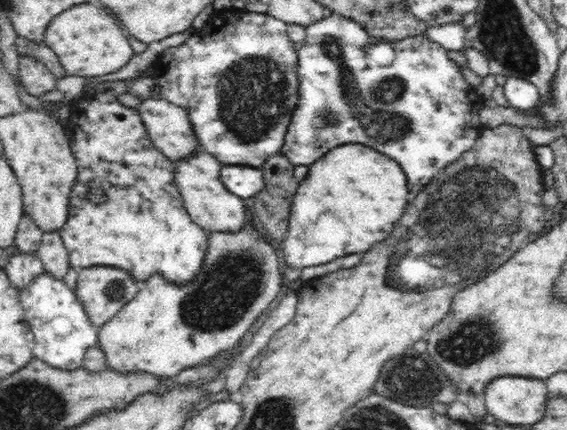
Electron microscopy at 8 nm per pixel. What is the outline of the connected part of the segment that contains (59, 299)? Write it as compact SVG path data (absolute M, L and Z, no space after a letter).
M40 272L39 275L36 280L32 281L32 284L28 284L18 290L25 320L30 325L30 330L34 335L32 342L33 356L56 368L68 370L80 368L88 348L97 345L98 326L92 326L92 320L88 317L88 312L84 309L83 304L78 302L78 296L62 280L58 280L58 278L51 276L48 272Z

